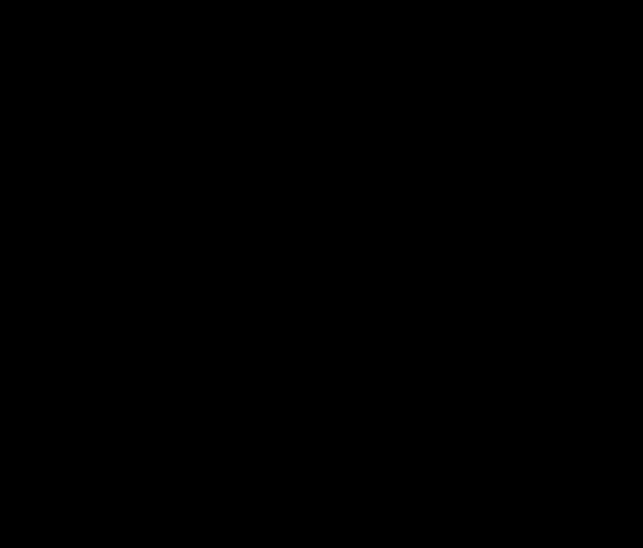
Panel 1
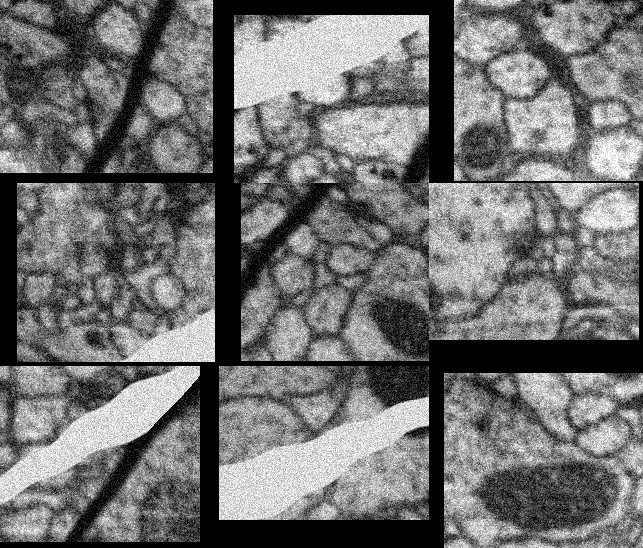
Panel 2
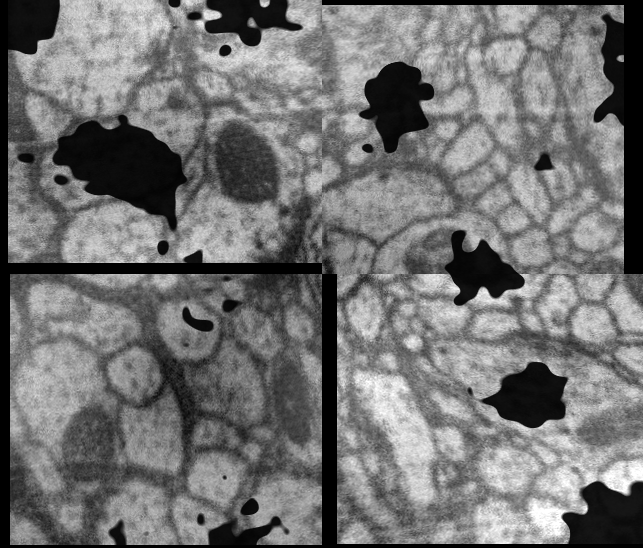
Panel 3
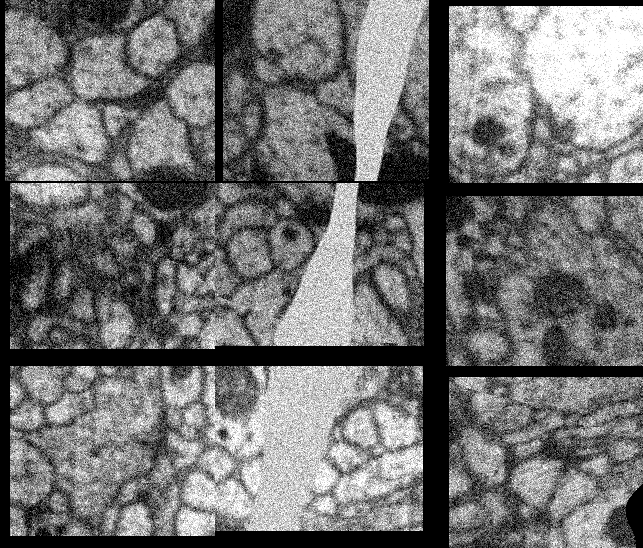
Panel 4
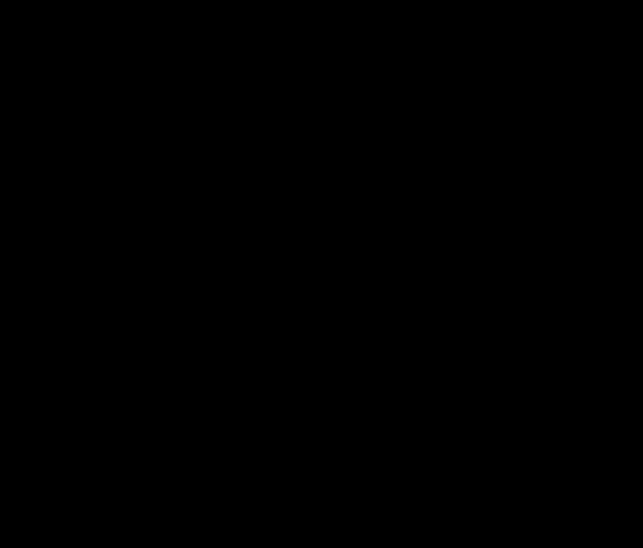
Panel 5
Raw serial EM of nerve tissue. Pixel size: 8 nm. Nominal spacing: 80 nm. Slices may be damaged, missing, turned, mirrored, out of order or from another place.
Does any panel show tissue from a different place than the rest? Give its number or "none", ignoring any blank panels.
none

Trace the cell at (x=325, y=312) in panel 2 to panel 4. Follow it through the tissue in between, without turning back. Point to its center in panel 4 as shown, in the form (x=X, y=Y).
(x=231, y=498)

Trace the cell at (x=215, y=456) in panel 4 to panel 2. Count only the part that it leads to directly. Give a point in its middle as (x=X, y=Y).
(x=287, y=336)

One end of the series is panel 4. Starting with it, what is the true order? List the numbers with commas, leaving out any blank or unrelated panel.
4, 3, 2

